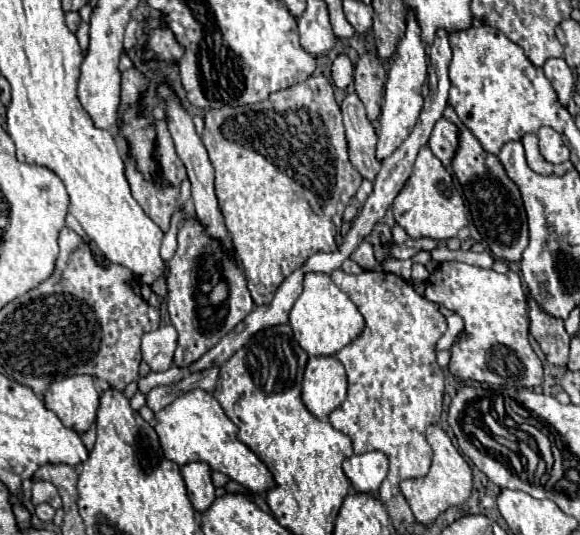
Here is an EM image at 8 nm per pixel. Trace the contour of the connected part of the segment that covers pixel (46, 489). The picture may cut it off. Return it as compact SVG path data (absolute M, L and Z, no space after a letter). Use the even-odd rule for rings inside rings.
M35 480L33 482L33 498L31 498L31 502L35 506L41 504L41 502L51 504L53 508L61 506L61 498L57 494L57 488L51 482L43 482L43 480Z

